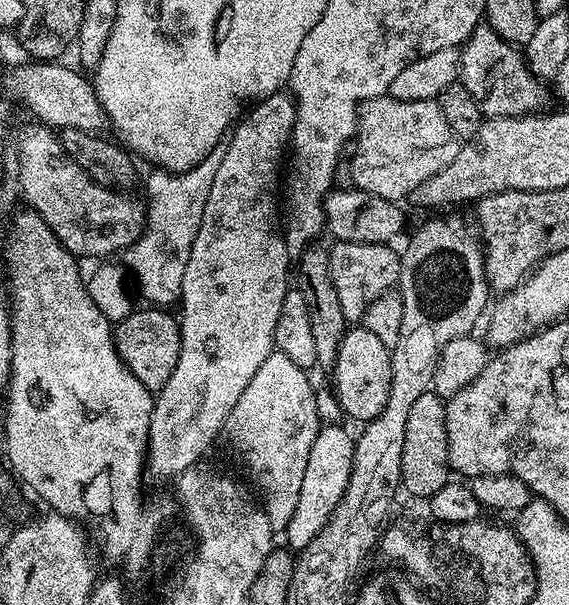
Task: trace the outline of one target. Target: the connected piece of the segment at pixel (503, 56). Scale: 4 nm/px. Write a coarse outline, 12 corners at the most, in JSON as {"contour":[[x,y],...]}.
{"contour":[[478,24],[459,83],[486,117],[544,109],[524,51]]}

